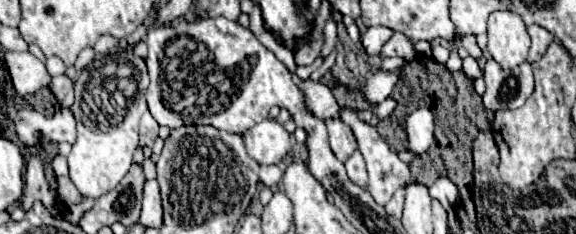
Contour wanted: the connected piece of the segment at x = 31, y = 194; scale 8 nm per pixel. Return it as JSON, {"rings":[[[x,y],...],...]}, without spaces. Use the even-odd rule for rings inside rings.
{"rings":[[[30,159],[26,163],[26,175],[24,175],[24,195],[20,199],[20,205],[24,211],[32,207],[34,201],[42,201],[44,205],[52,205],[56,201],[56,191],[52,191],[46,183],[44,169],[40,161]]]}

